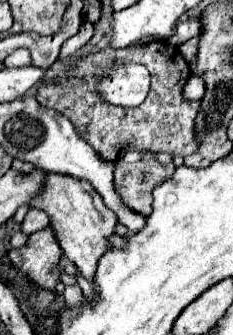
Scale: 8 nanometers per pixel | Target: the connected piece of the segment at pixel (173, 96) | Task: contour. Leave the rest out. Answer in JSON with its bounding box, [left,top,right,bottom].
[36,42,198,160]

